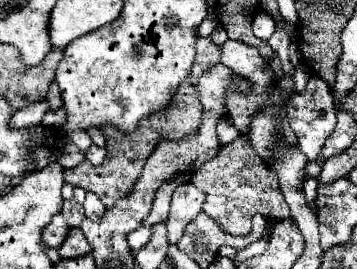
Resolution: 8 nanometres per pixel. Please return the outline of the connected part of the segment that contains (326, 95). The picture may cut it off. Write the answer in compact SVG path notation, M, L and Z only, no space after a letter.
M311 77L305 95L293 95L287 105L287 117L299 139L299 151L305 153L309 161L317 161L321 157L321 149L327 141L327 135L331 135L335 129L335 105L331 92L329 86L323 85L319 77Z

